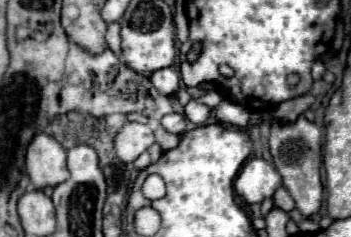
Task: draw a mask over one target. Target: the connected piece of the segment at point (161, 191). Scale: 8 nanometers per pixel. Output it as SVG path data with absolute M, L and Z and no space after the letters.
M150 175L144 185L142 185L142 193L148 197L148 199L160 199L166 195L166 185L164 185L164 179L160 175Z

